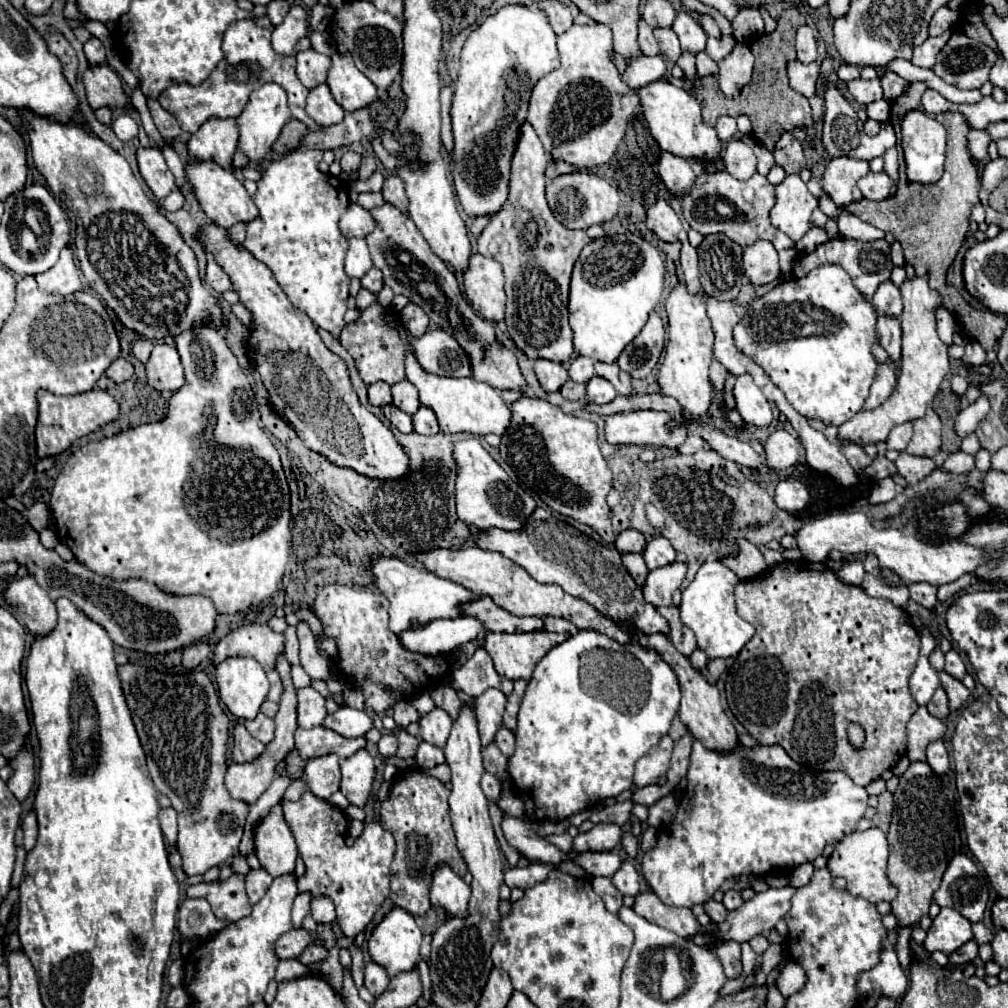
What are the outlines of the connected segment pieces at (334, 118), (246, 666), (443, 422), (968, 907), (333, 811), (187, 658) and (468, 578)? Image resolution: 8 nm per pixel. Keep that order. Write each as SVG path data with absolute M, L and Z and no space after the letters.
M319 85L317 89L313 89L309 93L309 99L307 99L307 115L311 119L315 119L319 125L331 127L331 125L337 125L337 123L343 121L345 111L333 99L329 87L327 85Z
M229 657L215 671L219 697L237 719L253 719L267 697L269 681L263 667L249 657Z
M413 353L407 355L405 361L405 371L407 371L407 379L417 387L419 391L419 401L425 407L431 407L437 415L439 427L443 433L459 433L459 431L467 431L473 435L503 435L505 429L509 427L509 421L513 417L513 411L509 409L509 405L501 399L499 391L485 385L485 383L477 383L471 377L463 377L463 379L453 379L453 377L439 377L439 375L431 375L427 371L423 371L419 367L419 363L415 361Z
M957 855L949 863L933 899L939 907L951 907L971 923L979 923L989 901L989 881L971 857Z
M305 791L299 801L281 801L281 807L305 861L305 873L297 879L299 893L329 897L337 909L337 925L347 937L355 937L389 897L389 865L395 855L393 835L375 821L365 823L363 835L357 837L353 847L347 847L343 829L347 815L343 809L329 805L311 791Z
M195 643L195 645L189 645L183 649L183 657L181 657L181 665L185 669L195 669L201 661L205 661L209 657L209 645L207 643Z
M479 547L461 549L461 551L435 549L435 551L429 551L429 553L419 553L417 559L431 573L437 573L439 577L455 581L455 583L463 585L465 589L469 589L469 591L473 591L477 595L489 595L493 601L497 601L497 605L501 605L505 611L509 611L513 615L537 615L537 617L553 615L553 617L563 617L563 619L569 619L573 625L577 625L577 629L599 631L599 633L615 639L617 643L629 643L631 641L631 635L621 631L611 619L607 619L603 613L599 613L587 601L565 593L563 587L559 587L559 585L537 583L523 567L519 567L511 559L503 557L501 553L483 551Z

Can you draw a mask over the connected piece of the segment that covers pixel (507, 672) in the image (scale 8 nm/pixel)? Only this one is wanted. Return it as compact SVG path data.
M545 629L531 633L487 633L485 649L501 677L529 681L543 655L567 637L569 633L549 633Z

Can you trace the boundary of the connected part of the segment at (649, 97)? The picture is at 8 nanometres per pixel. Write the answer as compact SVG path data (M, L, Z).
M665 79L649 83L647 87L641 87L637 93L639 93L641 105L643 105L645 123L663 151L669 151L677 157L695 161L709 169L717 165L717 161L721 159L721 149L723 149L721 141L717 137L717 129L703 123L701 107L693 95L689 95L685 89L671 85Z

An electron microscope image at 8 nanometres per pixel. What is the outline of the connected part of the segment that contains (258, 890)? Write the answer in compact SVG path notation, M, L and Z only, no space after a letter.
M251 869L245 875L245 887L247 887L247 895L251 903L257 903L269 889L273 877L269 877L269 873L265 873L265 869Z

